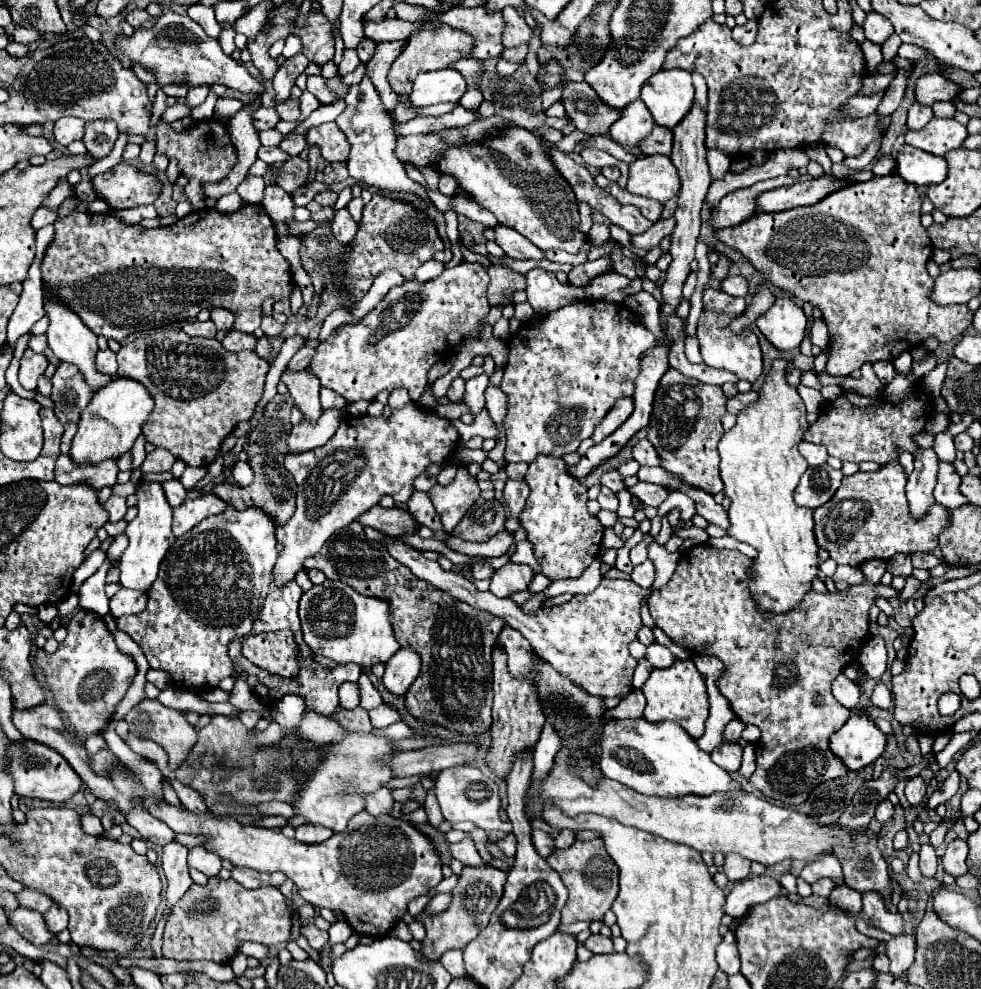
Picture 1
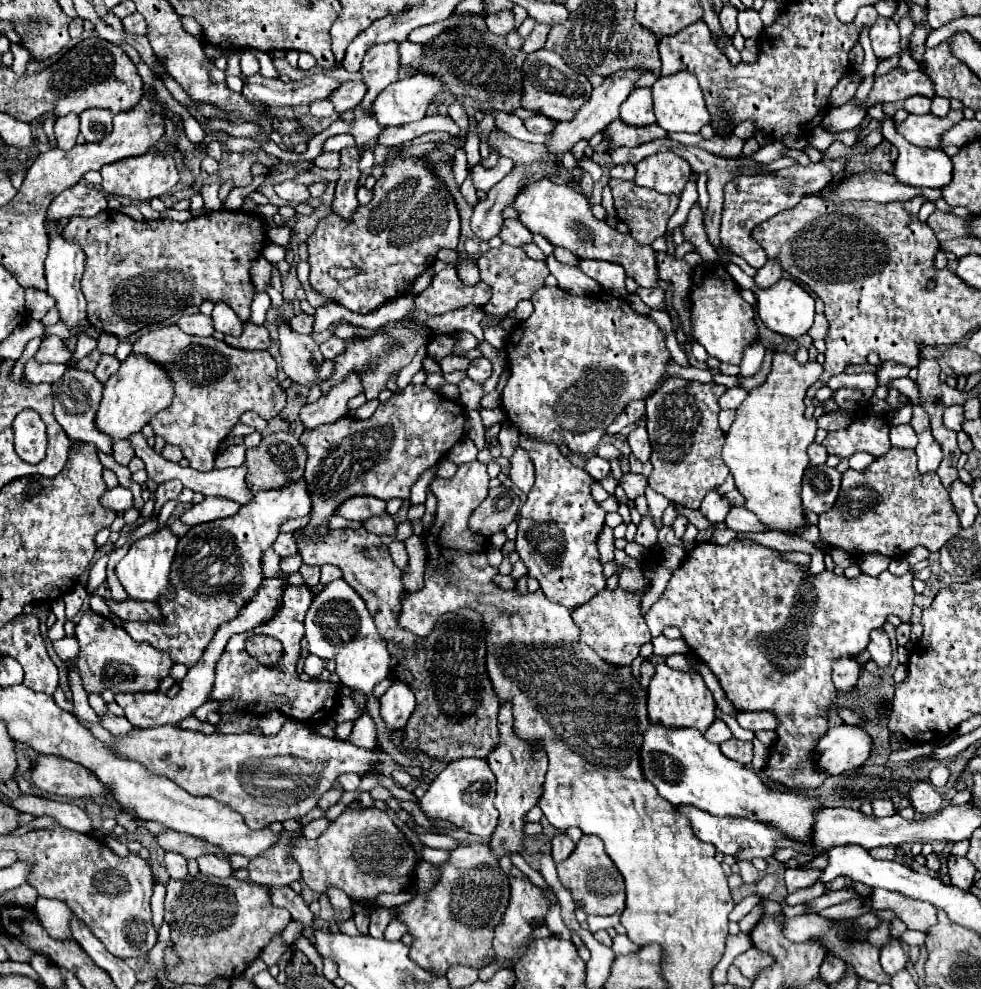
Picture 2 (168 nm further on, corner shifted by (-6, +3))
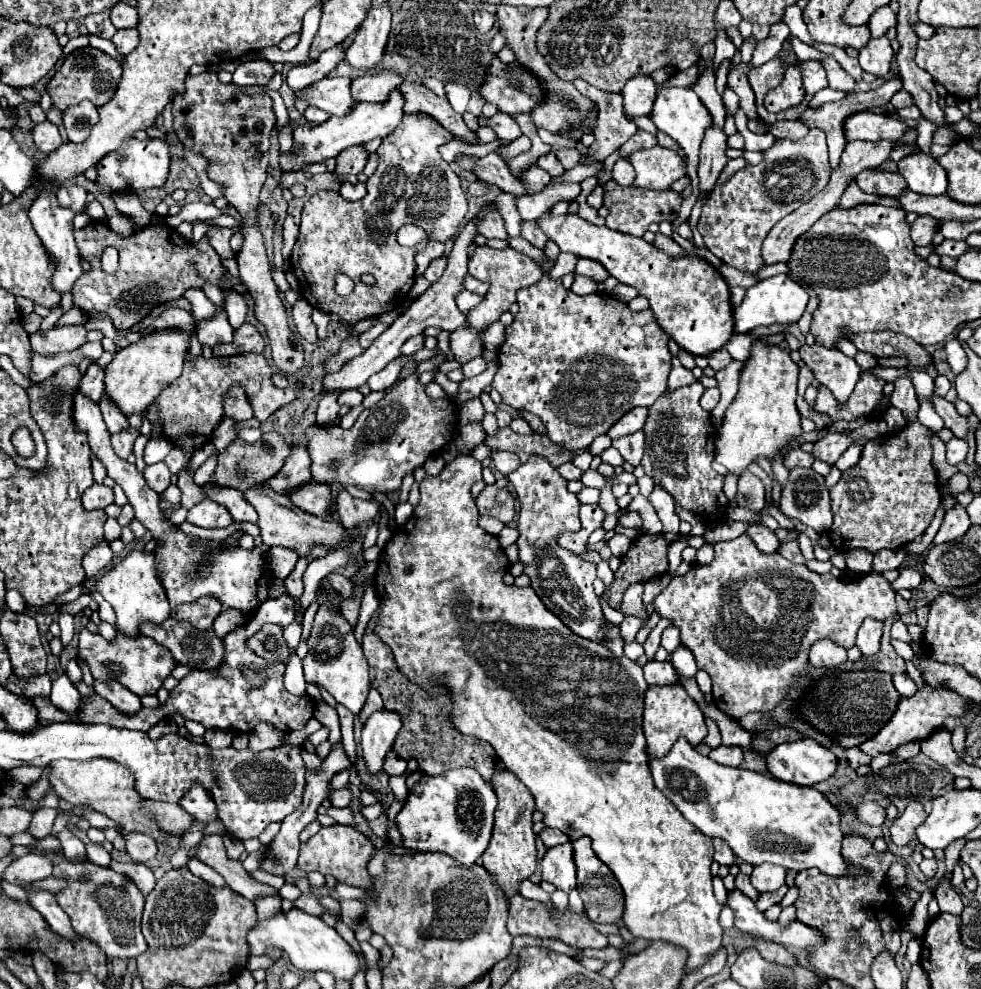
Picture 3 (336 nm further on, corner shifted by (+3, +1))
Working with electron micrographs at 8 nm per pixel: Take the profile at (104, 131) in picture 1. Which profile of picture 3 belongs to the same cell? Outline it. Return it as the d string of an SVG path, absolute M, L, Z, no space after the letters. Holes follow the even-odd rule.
M81 102L75 108L69 108L63 112L63 124L65 132L71 142L83 142L89 138L91 128L99 122L97 106L91 102Z

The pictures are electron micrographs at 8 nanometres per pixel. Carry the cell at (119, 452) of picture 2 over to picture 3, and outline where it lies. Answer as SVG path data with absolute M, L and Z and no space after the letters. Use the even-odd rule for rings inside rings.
M131 428L131 432L119 432L115 436L111 436L111 444L113 450L119 458L127 458L133 452L133 442L139 436L139 432L135 428Z

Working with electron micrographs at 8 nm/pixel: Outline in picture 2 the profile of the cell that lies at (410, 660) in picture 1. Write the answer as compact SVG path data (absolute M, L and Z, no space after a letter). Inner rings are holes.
M394 682L388 692L380 698L380 716L386 724L386 730L398 732L404 730L408 718L414 710L414 692L406 684Z

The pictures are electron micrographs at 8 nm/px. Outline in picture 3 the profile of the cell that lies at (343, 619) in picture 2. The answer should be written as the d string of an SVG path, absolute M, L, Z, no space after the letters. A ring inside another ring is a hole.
M325 602L319 606L313 626L311 626L311 636L307 640L309 654L303 660L305 668L305 680L313 684L321 684L339 704L349 708L353 714L359 714L369 692L369 664L367 658L363 656L363 648L357 642L351 624L345 620L341 612L335 612L335 608Z

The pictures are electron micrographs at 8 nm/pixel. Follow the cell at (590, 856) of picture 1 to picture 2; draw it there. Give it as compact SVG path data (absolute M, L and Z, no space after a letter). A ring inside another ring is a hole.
M584 834L572 856L558 864L558 876L560 882L572 892L574 902L582 904L586 914L594 916L610 916L610 914L622 914L624 912L624 880L622 874L616 870L610 856L604 852L604 844L598 836Z

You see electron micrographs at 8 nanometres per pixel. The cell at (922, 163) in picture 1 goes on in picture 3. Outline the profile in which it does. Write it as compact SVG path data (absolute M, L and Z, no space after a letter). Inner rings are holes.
M915 152L897 162L897 172L905 178L907 186L919 194L945 194L947 172L935 158L925 152Z

